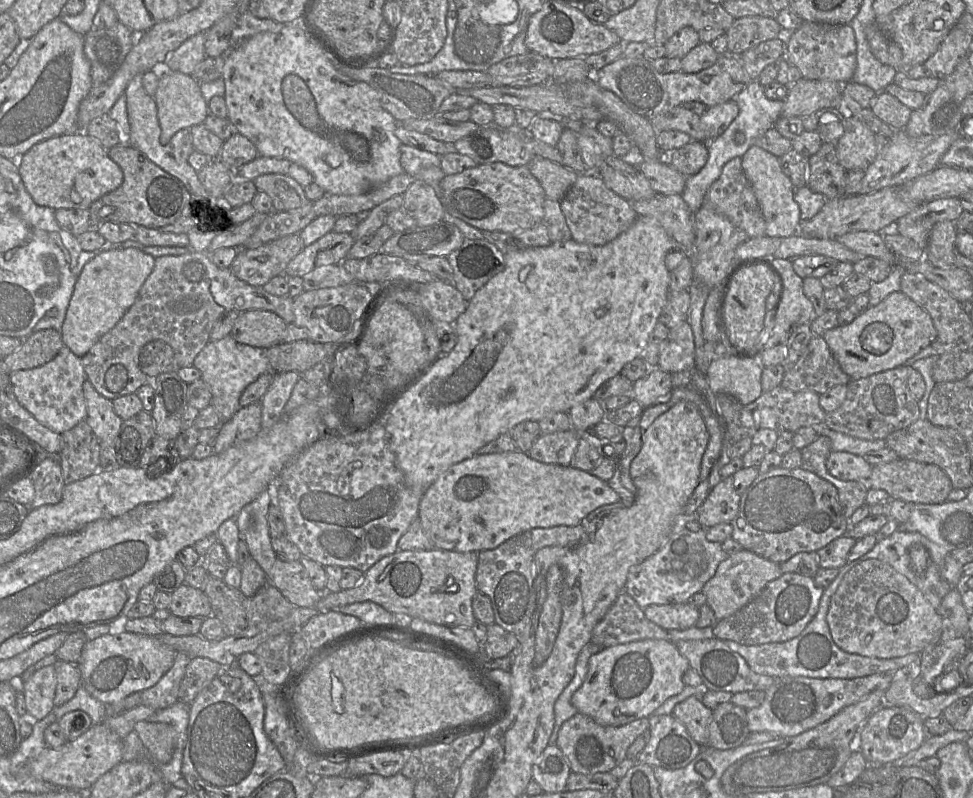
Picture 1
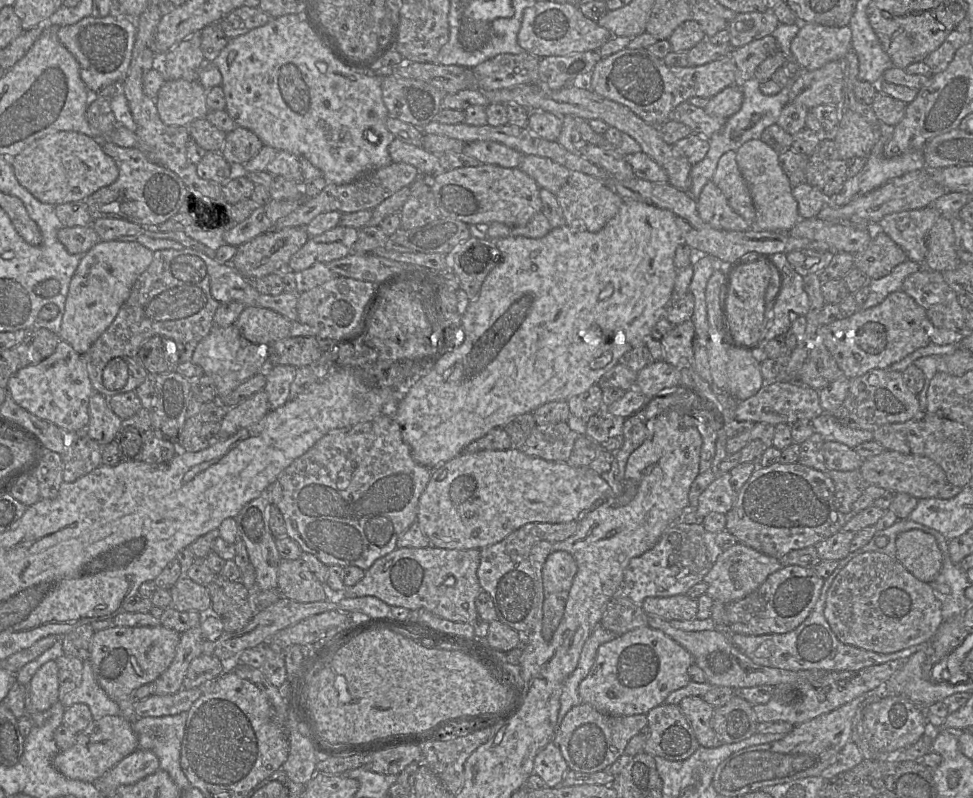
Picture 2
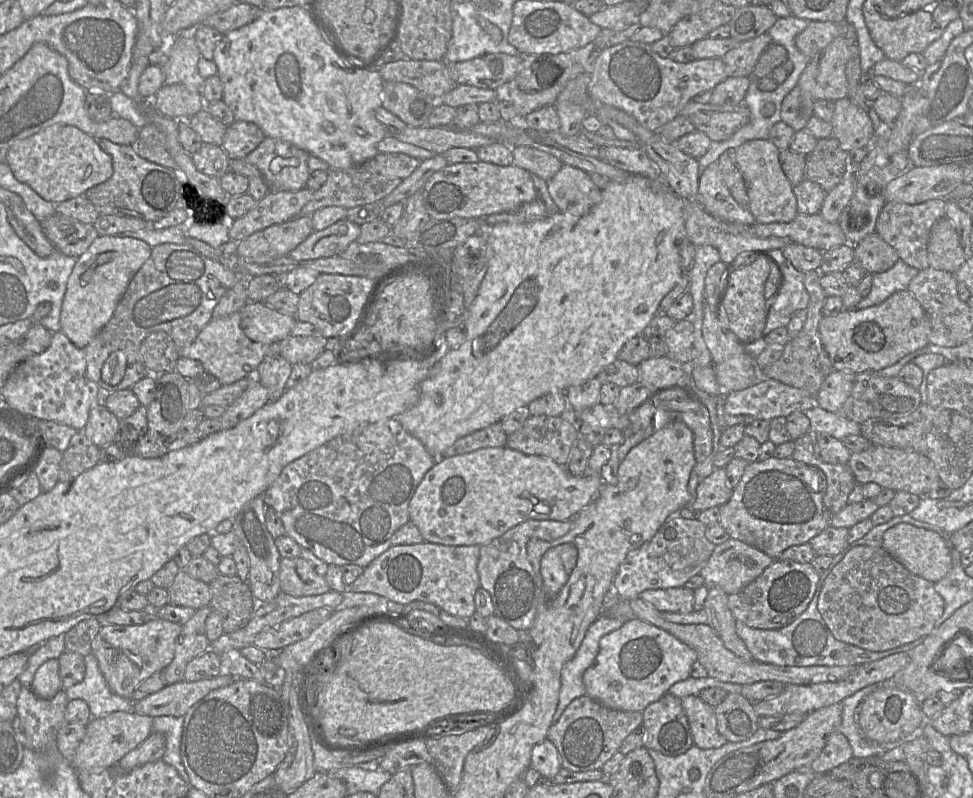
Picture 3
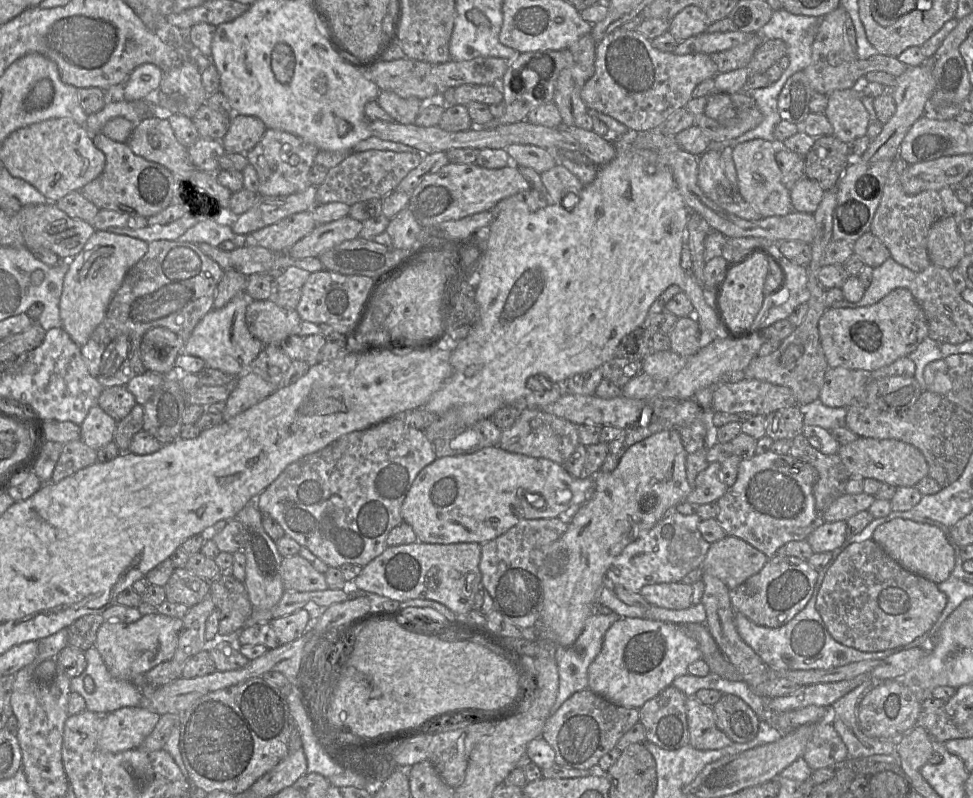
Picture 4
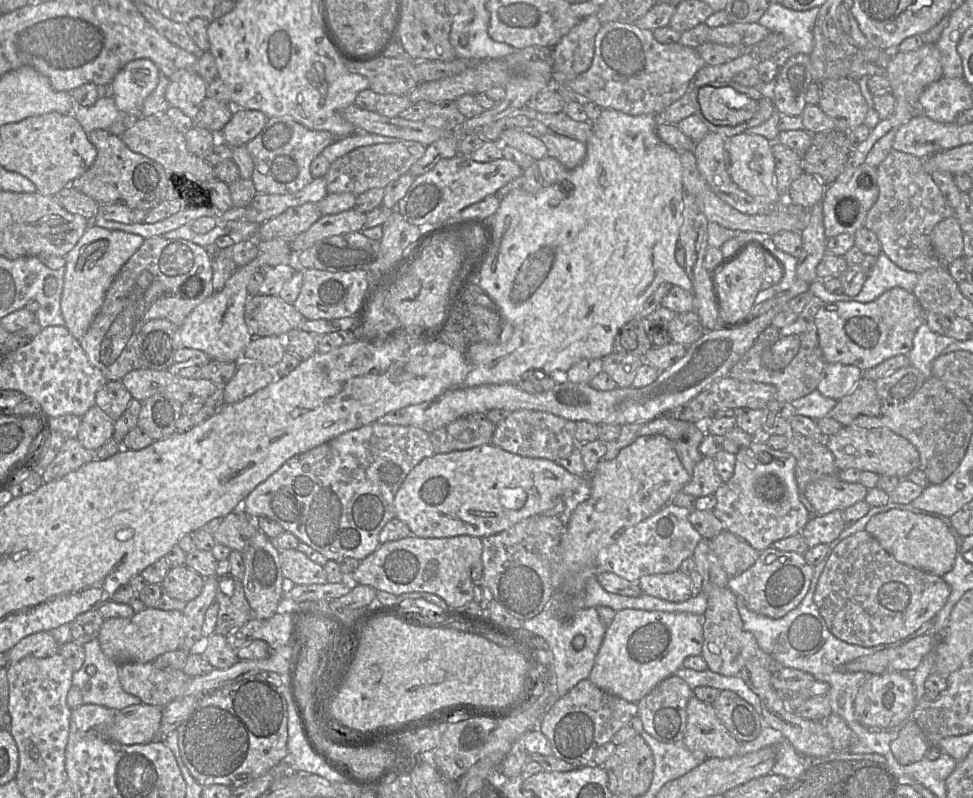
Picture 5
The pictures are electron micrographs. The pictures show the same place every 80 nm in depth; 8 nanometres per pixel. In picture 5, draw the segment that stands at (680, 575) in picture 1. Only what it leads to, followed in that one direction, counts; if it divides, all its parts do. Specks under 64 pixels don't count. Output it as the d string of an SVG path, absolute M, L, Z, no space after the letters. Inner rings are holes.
M667 504L650 517L627 528L611 545L602 548L595 559L596 575L613 572L618 576L638 583L645 575L665 574L679 570L681 563L693 556L702 536L689 521L690 509Z

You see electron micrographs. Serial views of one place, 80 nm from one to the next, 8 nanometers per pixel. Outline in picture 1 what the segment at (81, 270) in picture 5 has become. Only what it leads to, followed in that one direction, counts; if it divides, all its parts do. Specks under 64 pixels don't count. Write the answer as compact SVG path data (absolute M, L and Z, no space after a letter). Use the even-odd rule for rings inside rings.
M135 247L104 250L88 261L74 285L60 331L64 345L82 358L133 305L139 290L153 270L154 262L152 255Z

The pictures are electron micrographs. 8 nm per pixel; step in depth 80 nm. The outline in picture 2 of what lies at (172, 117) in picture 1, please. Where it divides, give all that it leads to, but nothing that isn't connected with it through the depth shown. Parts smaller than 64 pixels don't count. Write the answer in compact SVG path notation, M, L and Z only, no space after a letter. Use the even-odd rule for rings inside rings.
M165 80L154 101L160 119L169 126L188 126L209 112L206 90L198 81Z

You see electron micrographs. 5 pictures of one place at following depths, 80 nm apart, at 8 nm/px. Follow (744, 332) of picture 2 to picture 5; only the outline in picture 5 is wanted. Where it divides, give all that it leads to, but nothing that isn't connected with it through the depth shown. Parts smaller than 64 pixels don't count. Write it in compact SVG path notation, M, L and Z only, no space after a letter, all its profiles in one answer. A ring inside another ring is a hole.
M749 246L747 250L734 262L728 264L718 275L717 283L723 314L731 325L739 323L757 302L766 270L766 258L756 246Z

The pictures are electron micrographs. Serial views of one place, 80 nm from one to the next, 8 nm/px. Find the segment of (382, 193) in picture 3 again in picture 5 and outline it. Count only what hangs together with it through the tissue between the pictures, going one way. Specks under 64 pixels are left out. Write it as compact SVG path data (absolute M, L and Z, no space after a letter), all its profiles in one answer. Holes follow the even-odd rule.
M398 141L356 148L330 164L326 173L328 194L349 192L356 196L372 188L385 188L388 184L409 172L410 167L418 161L426 147L416 141Z

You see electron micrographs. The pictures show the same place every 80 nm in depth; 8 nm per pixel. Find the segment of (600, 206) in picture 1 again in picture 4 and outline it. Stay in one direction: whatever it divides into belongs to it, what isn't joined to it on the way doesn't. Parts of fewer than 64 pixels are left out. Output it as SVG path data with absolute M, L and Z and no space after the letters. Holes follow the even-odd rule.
M560 163L541 173L541 179L547 190L547 201L550 205L562 205L562 200L568 193L579 195L584 188L580 179Z

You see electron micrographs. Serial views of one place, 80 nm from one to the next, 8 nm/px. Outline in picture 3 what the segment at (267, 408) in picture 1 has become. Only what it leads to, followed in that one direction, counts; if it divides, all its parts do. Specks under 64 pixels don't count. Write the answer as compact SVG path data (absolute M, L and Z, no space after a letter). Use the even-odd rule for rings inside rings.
M268 355L258 366L254 377L268 390L269 402L277 401L286 391L292 366L281 356Z

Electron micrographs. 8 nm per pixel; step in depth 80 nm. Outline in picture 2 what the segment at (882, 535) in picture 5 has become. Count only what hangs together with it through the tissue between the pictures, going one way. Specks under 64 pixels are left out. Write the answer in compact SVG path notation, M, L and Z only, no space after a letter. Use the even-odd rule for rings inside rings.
M919 529L900 533L895 557L917 579L931 583L942 568L942 553L935 537Z

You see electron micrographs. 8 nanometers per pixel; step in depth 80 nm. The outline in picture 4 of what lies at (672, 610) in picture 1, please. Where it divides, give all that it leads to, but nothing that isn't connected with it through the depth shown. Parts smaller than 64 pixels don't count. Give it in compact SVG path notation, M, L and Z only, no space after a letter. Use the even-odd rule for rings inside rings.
M683 582L645 585L639 593L651 605L662 608L682 610L692 605L692 585Z

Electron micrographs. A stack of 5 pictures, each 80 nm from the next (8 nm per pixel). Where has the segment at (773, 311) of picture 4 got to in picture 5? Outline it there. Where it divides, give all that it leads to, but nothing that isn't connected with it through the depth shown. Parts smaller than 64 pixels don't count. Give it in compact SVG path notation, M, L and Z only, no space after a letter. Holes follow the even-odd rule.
M767 239L769 249L777 256L785 267L785 275L780 284L774 289L776 295L767 300L758 310L758 314L764 313L770 309L785 309L787 303L800 293L809 291L810 284L798 280L796 275L798 259L794 256L776 248L770 239Z

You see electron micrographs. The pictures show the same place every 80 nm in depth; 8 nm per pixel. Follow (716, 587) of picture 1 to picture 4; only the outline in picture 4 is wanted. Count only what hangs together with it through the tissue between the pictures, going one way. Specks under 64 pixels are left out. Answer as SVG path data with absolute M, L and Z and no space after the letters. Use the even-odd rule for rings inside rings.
M726 535L710 545L701 567L732 590L757 574L767 561L768 557L749 543Z

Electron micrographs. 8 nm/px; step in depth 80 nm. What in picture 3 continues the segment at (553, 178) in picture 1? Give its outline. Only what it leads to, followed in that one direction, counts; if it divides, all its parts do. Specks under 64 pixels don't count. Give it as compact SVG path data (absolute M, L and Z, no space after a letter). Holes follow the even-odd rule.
M511 147L513 154L513 165L535 174L547 181L554 177L561 169L561 163L553 155L532 147Z

